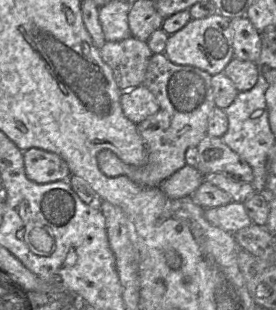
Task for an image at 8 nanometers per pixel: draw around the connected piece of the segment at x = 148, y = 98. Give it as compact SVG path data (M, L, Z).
M144 85L123 91L120 96L120 103L125 117L135 125L159 110L156 98Z

